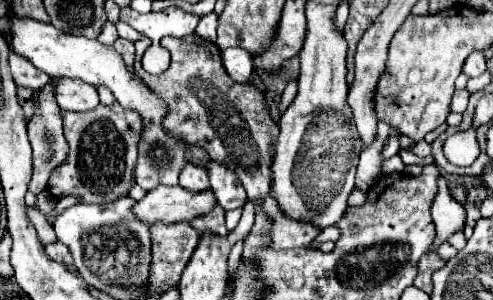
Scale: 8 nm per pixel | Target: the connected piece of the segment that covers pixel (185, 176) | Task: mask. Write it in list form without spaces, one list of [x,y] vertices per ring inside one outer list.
[[[188,165],[182,175],[180,175],[180,187],[184,187],[186,191],[208,191],[210,183],[208,183],[208,175],[204,169],[200,169],[198,165]]]

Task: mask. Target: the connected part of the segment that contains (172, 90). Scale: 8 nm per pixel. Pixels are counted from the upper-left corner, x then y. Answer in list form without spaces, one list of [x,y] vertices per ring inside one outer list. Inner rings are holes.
[[[188,35],[188,37],[164,37],[160,41],[162,47],[166,47],[172,55],[170,67],[160,73],[160,75],[150,75],[142,69],[142,55],[150,47],[150,41],[142,37],[136,41],[136,61],[134,61],[134,71],[138,77],[146,81],[148,87],[156,95],[162,95],[166,103],[170,103],[170,115],[166,115],[166,131],[174,133],[176,137],[184,139],[190,145],[202,147],[212,161],[228,165],[236,175],[240,177],[248,199],[256,207],[256,221],[250,231],[250,235],[244,239],[244,253],[242,261],[250,265],[254,259],[254,253],[258,249],[270,247],[272,239],[270,235],[270,219],[262,211],[262,201],[270,195],[270,185],[272,185],[272,157],[274,157],[274,139],[278,137],[278,125],[270,119],[264,95],[252,87],[252,85],[242,85],[230,79],[226,73],[222,59],[220,59],[220,49],[212,43],[206,41],[198,35]]]

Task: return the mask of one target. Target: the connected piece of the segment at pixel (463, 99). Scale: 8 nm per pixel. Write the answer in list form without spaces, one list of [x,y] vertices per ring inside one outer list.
[[[460,89],[452,95],[452,105],[450,105],[450,111],[454,113],[464,113],[466,111],[466,105],[468,105],[468,97],[470,93],[466,89]]]

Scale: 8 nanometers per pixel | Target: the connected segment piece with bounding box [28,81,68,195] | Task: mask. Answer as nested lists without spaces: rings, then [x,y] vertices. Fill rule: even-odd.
[[[54,81],[38,91],[38,111],[28,121],[28,137],[30,137],[32,151],[34,151],[34,175],[32,175],[28,189],[34,195],[38,195],[48,187],[50,173],[68,157],[68,143],[62,133],[62,115],[60,115],[60,107],[56,103],[56,97],[54,97]]]

